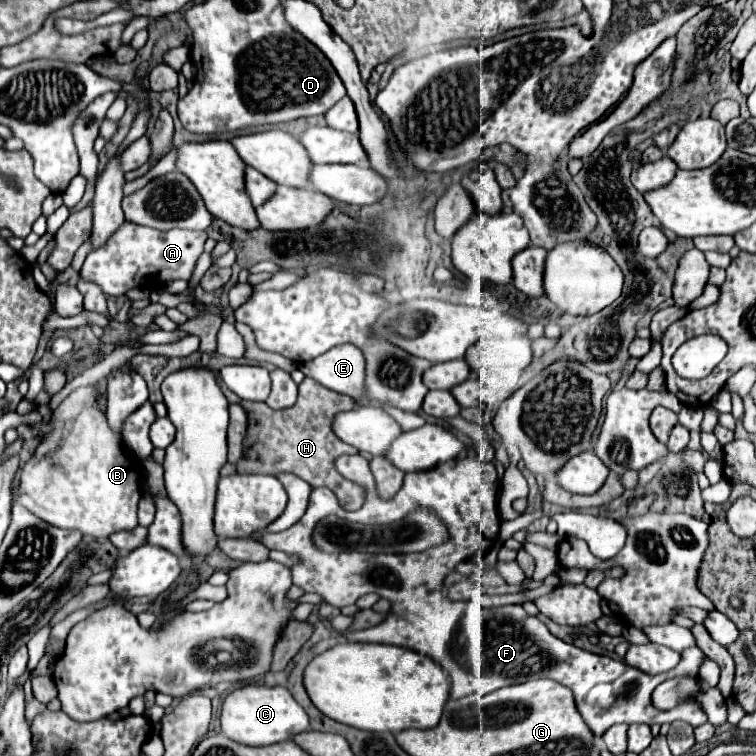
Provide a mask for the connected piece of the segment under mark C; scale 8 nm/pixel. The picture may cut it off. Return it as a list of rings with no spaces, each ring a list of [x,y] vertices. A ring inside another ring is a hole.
[[[246,684],[236,688],[232,694],[226,696],[222,704],[222,732],[234,742],[246,746],[270,746],[274,742],[292,740],[296,734],[306,732],[310,728],[308,714],[304,708],[294,700],[294,696],[284,686],[256,686]]]

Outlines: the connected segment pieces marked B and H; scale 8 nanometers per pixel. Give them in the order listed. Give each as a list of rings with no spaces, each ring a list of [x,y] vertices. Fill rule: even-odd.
[[[100,382],[92,386],[82,386],[70,392],[60,406],[52,412],[52,430],[38,444],[32,458],[20,470],[20,486],[16,494],[16,502],[30,510],[40,520],[54,524],[64,530],[78,530],[84,536],[106,538],[118,530],[132,530],[138,526],[138,500],[142,490],[142,464],[132,454],[126,452],[122,436],[114,432],[106,424],[106,414],[102,410],[102,392]]]
[[[304,378],[300,384],[298,400],[292,408],[286,410],[270,410],[264,402],[240,402],[242,408],[248,414],[248,430],[244,438],[242,458],[236,462],[238,474],[294,474],[302,480],[306,480],[312,488],[326,486],[336,496],[342,508],[346,510],[358,510],[364,504],[366,490],[360,484],[350,482],[344,478],[336,466],[334,460],[342,454],[356,454],[358,450],[344,444],[332,430],[332,420],[338,412],[352,410],[356,402],[350,396],[338,394],[334,390],[324,388],[312,378]]]

